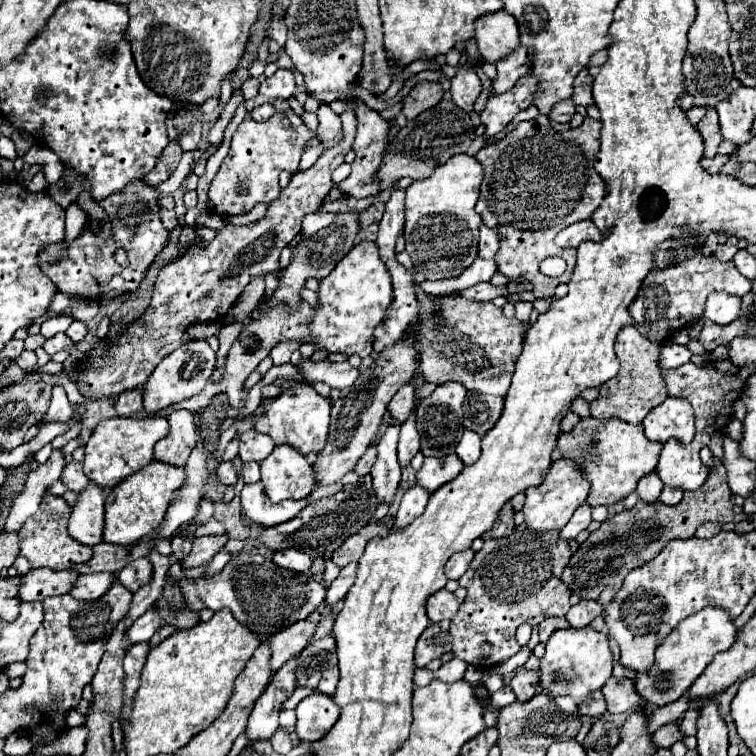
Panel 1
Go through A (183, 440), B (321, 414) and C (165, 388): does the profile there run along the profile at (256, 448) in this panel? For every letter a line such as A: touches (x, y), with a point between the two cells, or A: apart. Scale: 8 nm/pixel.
A: apart
B: touches (266, 434)
C: apart

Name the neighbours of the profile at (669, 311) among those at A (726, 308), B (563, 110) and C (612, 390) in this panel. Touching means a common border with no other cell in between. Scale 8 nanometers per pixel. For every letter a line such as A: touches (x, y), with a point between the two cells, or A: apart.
A: touches (713, 292)
B: apart
C: touches (651, 341)

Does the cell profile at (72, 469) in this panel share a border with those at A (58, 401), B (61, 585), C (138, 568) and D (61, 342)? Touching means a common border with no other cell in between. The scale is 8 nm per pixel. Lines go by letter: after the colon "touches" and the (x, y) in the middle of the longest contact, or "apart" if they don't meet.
A: apart
B: apart
C: apart
D: apart

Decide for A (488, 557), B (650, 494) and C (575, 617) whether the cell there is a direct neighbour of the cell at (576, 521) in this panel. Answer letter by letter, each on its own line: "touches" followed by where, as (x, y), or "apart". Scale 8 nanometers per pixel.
A: touches (564, 538)
B: apart
C: apart

